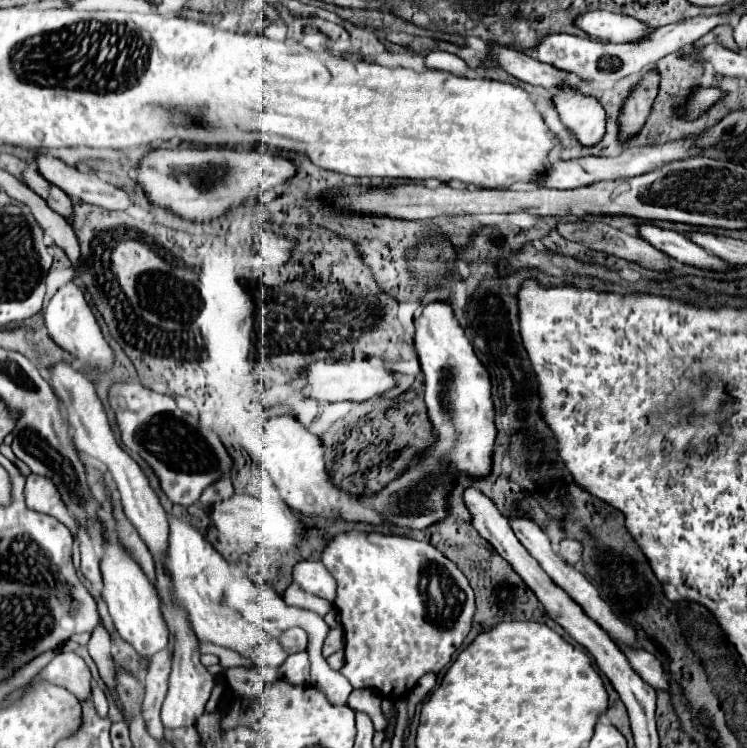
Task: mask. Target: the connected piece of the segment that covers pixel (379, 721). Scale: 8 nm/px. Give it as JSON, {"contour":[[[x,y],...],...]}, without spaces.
{"contour":[[[354,689],[349,695],[347,705],[354,711],[368,714],[376,731],[384,731],[386,721],[381,710],[382,695],[371,689]]]}

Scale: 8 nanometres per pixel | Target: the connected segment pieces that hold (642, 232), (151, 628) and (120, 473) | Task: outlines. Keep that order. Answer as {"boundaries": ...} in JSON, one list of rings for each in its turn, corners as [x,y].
{"boundaries":[[[[640,221],[636,225],[636,233],[640,239],[648,241],[652,247],[656,247],[658,251],[666,253],[668,257],[680,261],[680,263],[688,263],[700,269],[710,269],[710,271],[726,271],[728,263],[708,255],[702,247],[698,247],[696,243],[692,243],[690,239],[686,239],[684,235],[676,233],[676,231],[668,231],[668,229],[660,229],[652,223]]],[[[108,519],[108,529],[110,529],[110,539],[104,543],[104,553],[102,553],[102,577],[104,577],[104,589],[102,589],[102,599],[108,605],[108,613],[116,625],[118,635],[134,647],[138,655],[156,655],[158,651],[166,649],[168,645],[168,627],[160,611],[160,601],[138,567],[134,559],[128,557],[128,553],[118,545],[118,541],[112,537],[114,535],[114,521]]],[[[58,361],[50,367],[46,367],[48,371],[48,379],[50,385],[54,389],[54,393],[60,397],[64,409],[66,409],[66,419],[70,423],[72,437],[74,437],[74,445],[80,453],[88,453],[92,457],[96,457],[98,461],[102,461],[110,473],[110,477],[114,479],[120,499],[122,499],[122,507],[126,517],[134,523],[134,527],[138,529],[142,541],[148,545],[152,555],[162,555],[166,549],[166,539],[168,539],[168,521],[166,521],[166,511],[162,509],[158,495],[154,493],[154,489],[148,483],[146,473],[140,469],[140,465],[130,457],[130,453],[118,445],[116,435],[110,427],[106,409],[94,389],[94,385],[78,371],[74,369],[70,363],[66,361]]]]}

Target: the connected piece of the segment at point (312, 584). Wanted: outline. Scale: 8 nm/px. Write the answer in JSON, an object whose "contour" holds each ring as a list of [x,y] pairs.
{"contour":[[[316,561],[296,563],[292,571],[292,581],[298,583],[304,591],[314,593],[322,599],[334,601],[336,597],[336,581],[322,563],[316,563]]]}

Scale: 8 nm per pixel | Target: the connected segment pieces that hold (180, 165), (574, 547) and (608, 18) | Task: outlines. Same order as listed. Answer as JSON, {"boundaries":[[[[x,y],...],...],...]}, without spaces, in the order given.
{"boundaries":[[[[156,149],[142,159],[138,183],[144,187],[152,203],[168,207],[190,221],[210,221],[248,197],[260,197],[260,193],[282,185],[294,173],[296,165],[292,161],[284,161],[282,157],[274,157],[260,149]]],[[[562,539],[558,545],[558,555],[568,563],[568,565],[576,565],[580,555],[582,555],[582,545],[576,539]]],[[[590,11],[576,19],[576,25],[594,39],[610,43],[640,43],[652,29],[640,19],[610,11]]]]}

